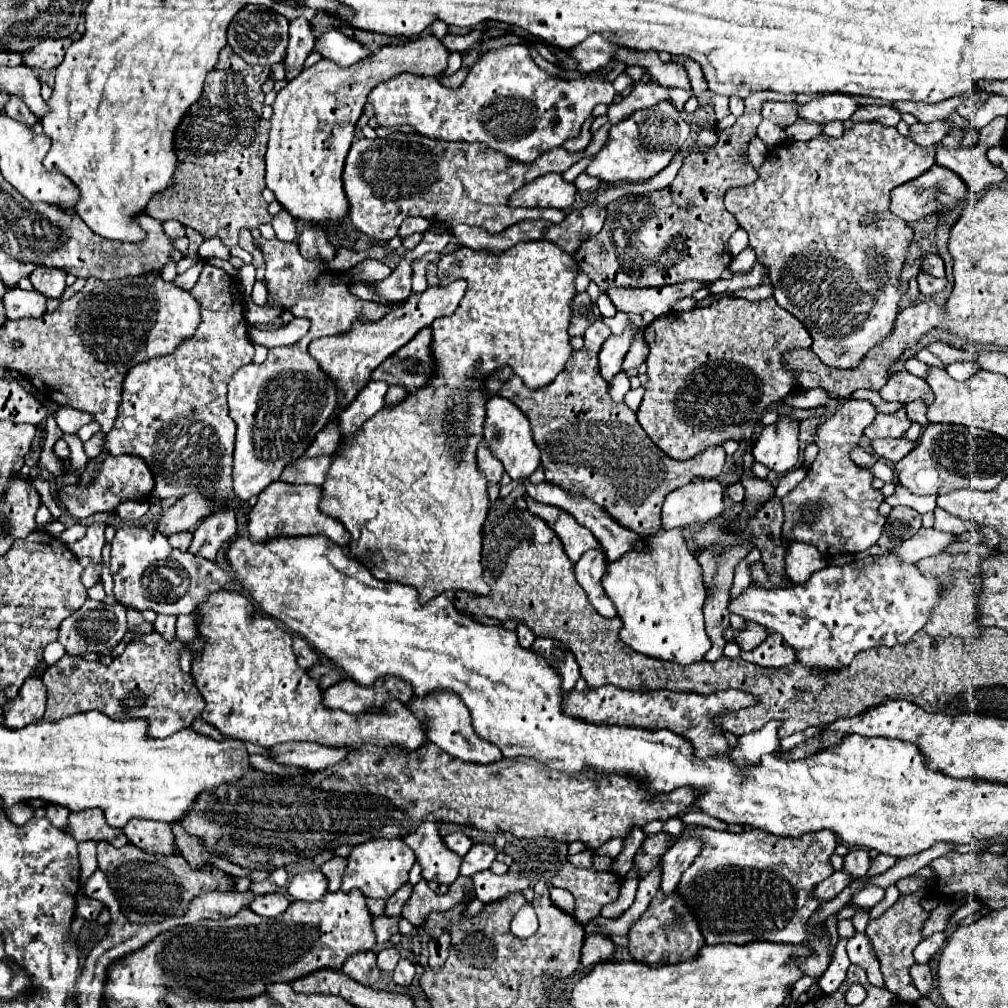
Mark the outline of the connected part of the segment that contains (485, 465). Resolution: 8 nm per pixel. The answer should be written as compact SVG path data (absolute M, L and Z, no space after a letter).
M484 442L480 444L478 448L478 470L486 476L488 484L498 484L502 474L504 474L504 468L500 464L500 460L496 460L486 448L484 448Z

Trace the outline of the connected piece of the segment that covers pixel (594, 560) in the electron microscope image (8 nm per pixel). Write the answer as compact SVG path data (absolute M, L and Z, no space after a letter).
M602 546L586 550L584 556L576 562L576 580L582 586L582 590L586 592L588 600L596 608L596 612L600 612L606 618L612 618L612 616L616 616L616 608L608 600L608 596L604 596L604 590L600 588L600 578L604 576L606 566L608 566L608 556Z

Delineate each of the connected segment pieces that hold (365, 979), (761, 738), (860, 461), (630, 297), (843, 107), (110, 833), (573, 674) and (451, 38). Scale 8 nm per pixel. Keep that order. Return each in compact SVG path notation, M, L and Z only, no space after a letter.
M358 952L358 954L350 956L344 962L342 972L346 976L350 976L352 980L358 980L364 986L372 986L380 978L380 970L376 966L376 954L374 952Z
M776 720L768 722L764 728L744 734L738 738L738 748L736 748L736 760L748 760L750 764L756 764L760 760L760 756L774 752L774 748L778 748L780 740L776 736L778 724Z
M860 446L852 450L850 457L852 458L852 460L854 460L854 462L856 462L856 464L862 467L871 467L877 461L875 456L867 454L867 452Z
M690 280L684 284L672 284L672 286L664 286L664 288L646 288L646 290L632 290L632 288L608 288L608 296L612 300L612 304L620 310L620 312L634 312L634 314L642 314L646 310L650 310L656 318L664 316L670 312L670 308L686 298L692 296L696 290L706 288L706 282L698 282L698 280Z
M822 94L820 98L802 104L798 108L798 116L810 122L832 122L832 120L848 120L860 108L860 98L844 96L844 94Z
M100 808L70 812L64 832L74 836L76 842L106 840L106 842L110 842L114 846L124 846L128 842L128 838L124 836L122 830L108 826L108 822L104 820L104 812Z
M536 638L532 650L540 652L540 656L544 656L548 664L552 664L562 674L562 682L566 690L574 688L576 680L580 678L580 668L574 654L564 644L560 644L554 638Z
M477 29L473 30L468 36L454 36L454 34L446 34L442 38L442 44L450 50L450 52L466 52L474 42L481 40L483 34L485 34L488 29Z

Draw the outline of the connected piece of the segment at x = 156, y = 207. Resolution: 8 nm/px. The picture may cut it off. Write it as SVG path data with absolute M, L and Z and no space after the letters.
M226 48L214 70L208 72L204 82L204 92L200 100L194 104L194 118L186 116L182 118L180 126L174 134L174 148L178 166L174 172L174 182L164 190L156 192L152 200L146 206L146 214L156 220L168 220L174 218L182 222L184 226L190 226L198 230L204 238L220 238L226 246L238 246L240 230L248 228L254 230L260 224L266 224L272 220L272 214L268 212L268 204L262 198L264 190L264 154L268 144L268 132L270 122L262 118L262 106L264 106L264 92L262 84L270 78L272 68L270 66L250 66L244 60L240 60L238 54L230 54L230 48Z

